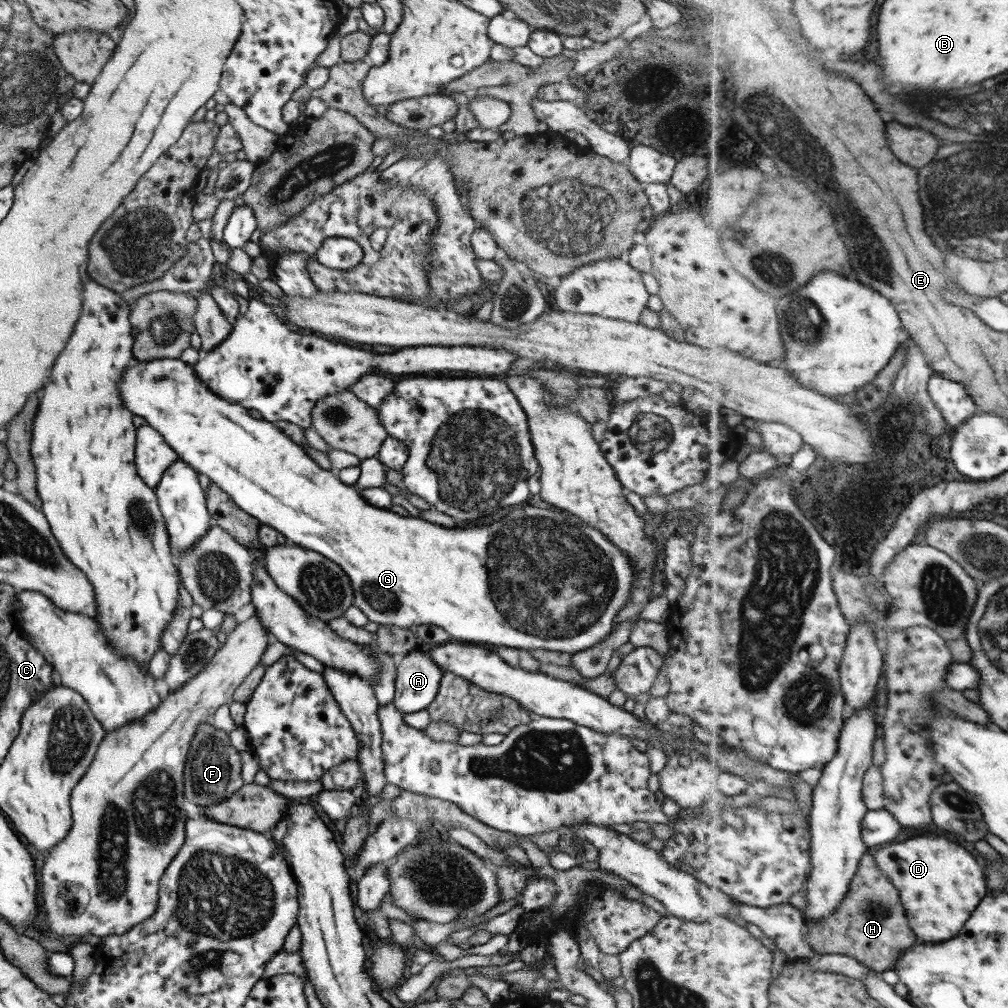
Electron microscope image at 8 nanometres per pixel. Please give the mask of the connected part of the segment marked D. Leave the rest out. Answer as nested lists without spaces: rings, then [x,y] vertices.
[[[942,836],[914,838],[875,852],[877,863],[901,890],[910,924],[920,942],[942,943],[956,938],[988,897],[988,878],[976,854]]]

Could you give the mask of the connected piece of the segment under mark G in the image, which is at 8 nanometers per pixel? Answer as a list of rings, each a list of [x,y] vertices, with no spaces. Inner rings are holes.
[[[163,358],[148,362],[137,361],[134,362],[134,365],[127,366],[126,372],[122,374],[122,382],[120,382],[120,396],[122,396],[124,406],[134,415],[142,416],[148,425],[157,430],[183,462],[186,462],[198,473],[206,475],[211,483],[218,485],[222,491],[226,492],[240,509],[257,518],[261,525],[270,526],[278,533],[282,533],[288,542],[313,550],[339,564],[349,576],[354,590],[353,606],[360,608],[370,622],[377,622],[379,625],[396,625],[403,629],[410,628],[413,624],[417,626],[434,624],[434,626],[444,628],[451,641],[483,645],[490,648],[495,646],[522,650],[540,648],[568,652],[568,654],[573,655],[602,642],[610,634],[611,628],[614,626],[613,618],[617,615],[617,612],[624,609],[624,606],[632,598],[630,594],[632,594],[636,573],[635,569],[632,568],[633,564],[630,564],[631,560],[628,560],[617,546],[604,538],[602,532],[584,524],[581,518],[571,516],[570,513],[562,510],[550,512],[550,510],[544,508],[526,506],[522,510],[510,512],[506,518],[502,518],[502,522],[494,522],[490,526],[480,526],[480,528],[476,526],[476,528],[460,529],[457,527],[446,528],[426,522],[422,518],[404,517],[390,509],[374,507],[366,503],[358,488],[343,484],[340,478],[334,476],[332,472],[318,466],[304,448],[294,443],[277,424],[264,419],[253,418],[246,407],[238,403],[228,402],[214,394],[214,391],[211,391],[209,386],[206,386],[199,379],[194,367],[181,359]]]

